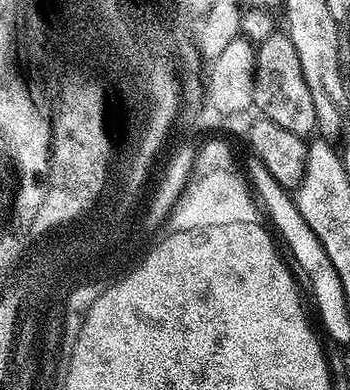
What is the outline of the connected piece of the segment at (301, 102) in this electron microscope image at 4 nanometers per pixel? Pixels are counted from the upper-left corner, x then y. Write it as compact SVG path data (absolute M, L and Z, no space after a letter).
M275 31L274 35L257 45L253 107L257 110L259 108L262 111L259 113L265 119L276 122L276 126L284 126L284 130L292 130L292 134L303 138L315 135L317 120L311 91L304 82L296 47L285 31Z

